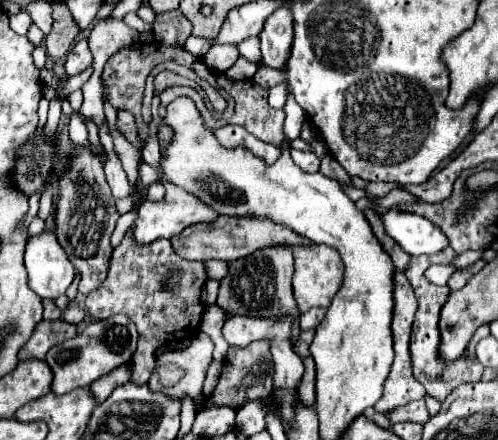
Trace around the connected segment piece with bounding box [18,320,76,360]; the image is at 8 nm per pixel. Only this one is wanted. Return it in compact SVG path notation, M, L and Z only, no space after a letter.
M42 320L36 324L30 340L24 344L24 348L18 352L20 360L28 360L28 358L38 358L44 360L46 352L54 346L54 344L62 344L64 340L70 340L76 336L76 326L68 324L64 320Z

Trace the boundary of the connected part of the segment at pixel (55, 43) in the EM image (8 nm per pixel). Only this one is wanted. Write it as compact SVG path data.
M64 2L52 4L52 18L54 18L54 24L52 24L50 34L46 34L44 38L44 44L46 44L46 50L50 52L50 58L60 60L68 54L74 38L80 34L80 28L76 26Z

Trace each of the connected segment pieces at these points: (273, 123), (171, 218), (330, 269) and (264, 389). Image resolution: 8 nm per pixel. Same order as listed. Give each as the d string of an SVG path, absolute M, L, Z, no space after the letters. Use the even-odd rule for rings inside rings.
M218 76L218 82L220 86L230 94L234 96L236 100L236 108L234 108L234 116L230 116L228 120L215 119L212 116L202 114L204 123L210 130L216 130L224 124L238 124L238 126L244 126L250 134L254 134L258 140L264 140L264 142L270 142L274 146L280 146L282 144L282 138L284 138L284 132L282 132L282 124L284 124L284 110L274 110L270 104L268 104L268 90L258 86L254 80L230 80L226 76Z
M166 184L166 198L162 202L142 202L138 208L138 216L132 224L132 238L138 244L150 244L154 240L160 238L174 238L176 234L180 234L186 226L198 224L198 222L210 222L216 220L218 214L214 210L210 210L210 206L198 202L196 196L190 196L188 192L182 192L182 188L174 188L172 184Z
M324 244L294 248L294 268L294 298L298 302L298 310L306 312L310 308L328 308L344 280L344 264L338 252Z
M270 340L252 342L248 348L230 348L220 382L212 394L212 398L206 402L206 406L214 404L226 404L230 408L240 408L248 400L254 398L266 398L272 394L272 374L274 374L274 362L270 354Z

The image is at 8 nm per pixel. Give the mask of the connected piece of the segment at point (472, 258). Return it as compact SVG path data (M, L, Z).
M462 252L462 254L458 256L458 260L456 260L456 256L454 256L454 260L452 260L450 264L452 264L456 270L462 270L462 268L474 264L480 256L482 256L482 252Z

